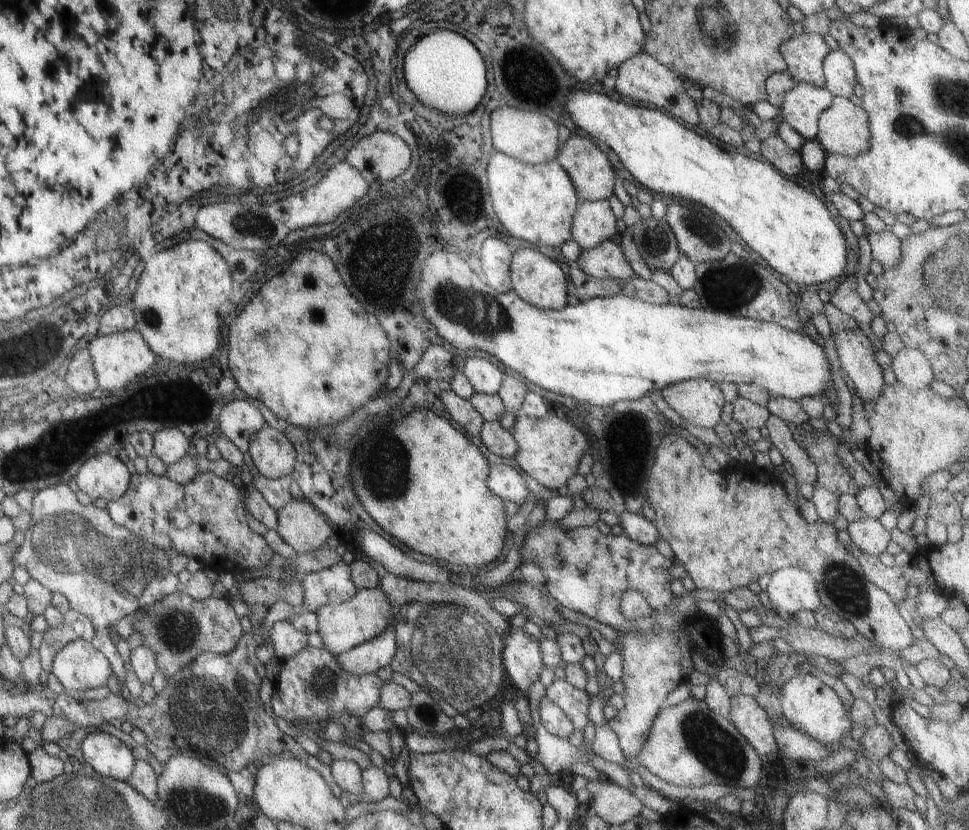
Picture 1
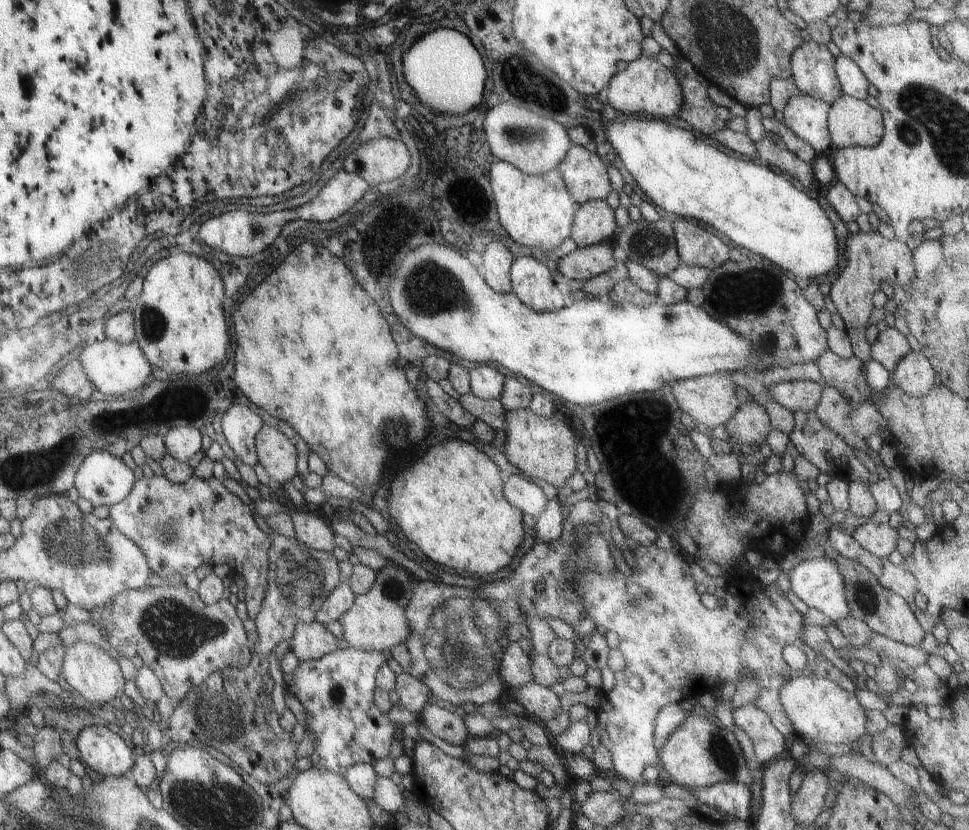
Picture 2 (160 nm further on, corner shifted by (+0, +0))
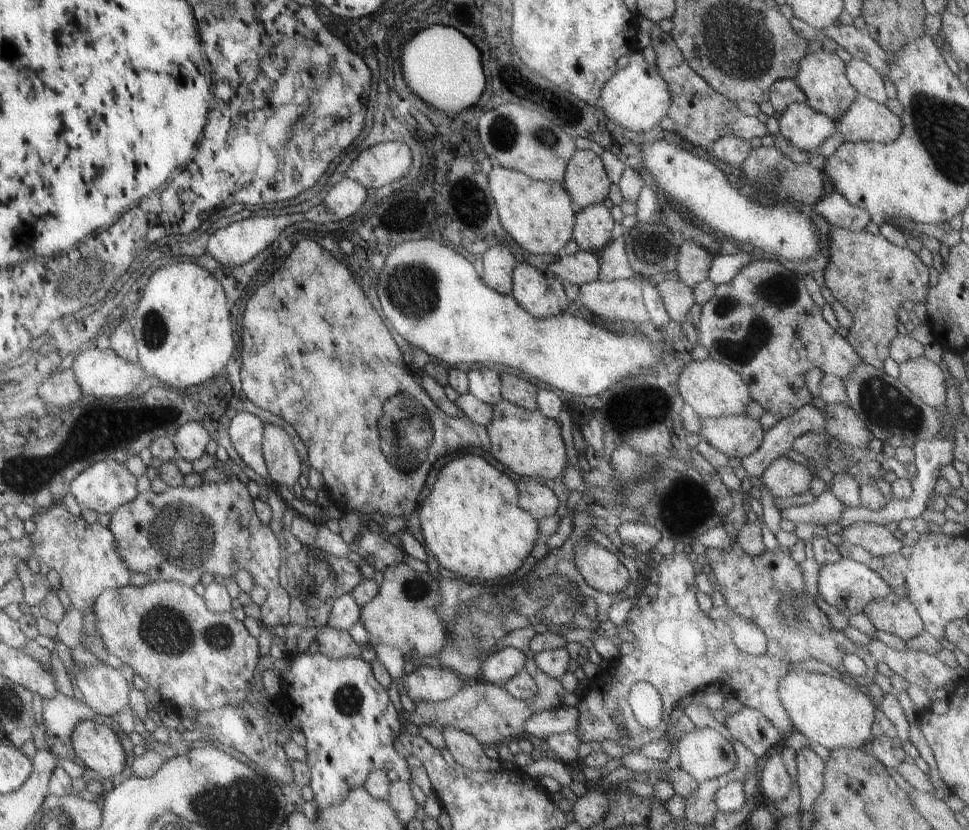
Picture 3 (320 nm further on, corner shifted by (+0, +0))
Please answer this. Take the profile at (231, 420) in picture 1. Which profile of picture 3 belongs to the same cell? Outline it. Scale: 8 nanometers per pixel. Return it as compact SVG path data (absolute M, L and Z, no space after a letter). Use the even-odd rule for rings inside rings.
M239 412L227 425L227 434L239 458L262 478L268 476L261 452L264 422L253 414Z

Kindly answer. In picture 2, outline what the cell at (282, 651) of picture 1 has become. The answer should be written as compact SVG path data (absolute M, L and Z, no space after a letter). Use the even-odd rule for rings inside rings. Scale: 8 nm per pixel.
M315 621L308 624L295 624L287 642L288 652L295 656L298 663L321 658L337 649L337 639L331 635L325 625Z

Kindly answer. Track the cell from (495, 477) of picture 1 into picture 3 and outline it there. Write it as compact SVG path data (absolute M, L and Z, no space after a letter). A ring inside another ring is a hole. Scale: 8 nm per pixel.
M522 478L517 480L518 507L528 512L536 521L555 514L557 497L549 487L540 480Z

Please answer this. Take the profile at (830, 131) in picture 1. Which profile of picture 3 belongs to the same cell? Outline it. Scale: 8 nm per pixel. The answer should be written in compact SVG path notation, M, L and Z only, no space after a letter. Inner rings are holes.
M857 95L837 119L836 126L845 141L890 143L902 131L902 122L883 103Z

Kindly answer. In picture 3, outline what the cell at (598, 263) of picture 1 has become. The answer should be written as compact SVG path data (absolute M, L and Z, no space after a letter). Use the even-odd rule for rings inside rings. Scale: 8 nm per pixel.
M577 251L574 254L559 254L551 264L548 264L548 274L567 280L575 286L594 281L598 275L597 253L592 251Z

